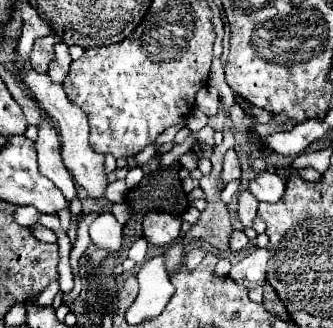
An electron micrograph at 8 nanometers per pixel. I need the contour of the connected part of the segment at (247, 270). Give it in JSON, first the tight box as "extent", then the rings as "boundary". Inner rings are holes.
{"extent":[228,249,268,289],"boundary":[[[254,249],[246,257],[242,257],[238,263],[234,263],[228,275],[238,285],[244,285],[246,289],[260,287],[266,281],[266,261],[268,261],[268,251]]]}

